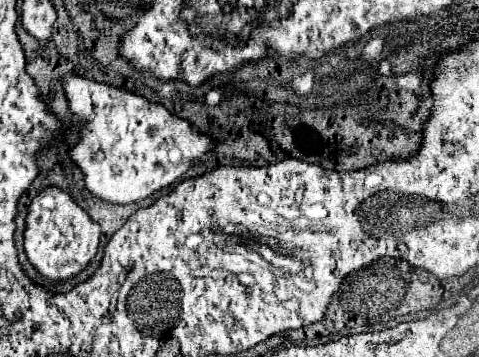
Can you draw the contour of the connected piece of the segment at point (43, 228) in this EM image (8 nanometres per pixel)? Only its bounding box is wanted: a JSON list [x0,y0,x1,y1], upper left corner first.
[25,187,101,281]

